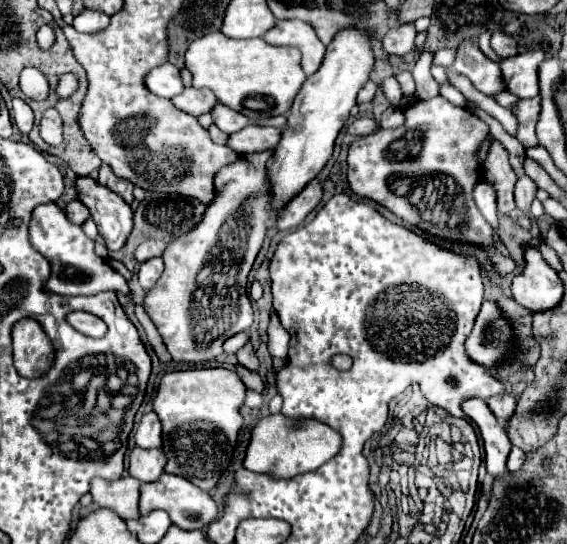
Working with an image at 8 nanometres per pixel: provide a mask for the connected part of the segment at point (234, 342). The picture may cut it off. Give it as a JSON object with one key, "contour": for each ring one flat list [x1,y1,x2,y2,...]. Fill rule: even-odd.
{"contour":[[237,333,237,335,233,335,233,337,229,337,229,339,225,341,223,349,225,349,227,353,235,353,237,349,245,347,247,341,249,341,249,335,247,335,247,333]]}

